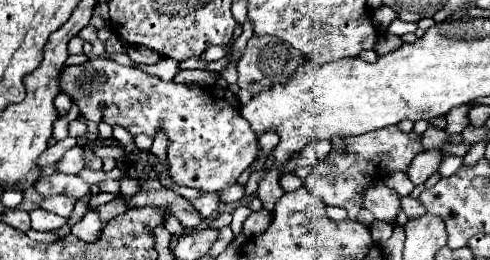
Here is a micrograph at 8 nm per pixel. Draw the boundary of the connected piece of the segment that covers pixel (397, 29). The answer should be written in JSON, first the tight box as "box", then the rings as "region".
{"box":[387,18,417,37],"region":[[[398,18],[398,19],[395,19],[389,25],[387,31],[391,34],[401,37],[406,33],[414,32],[416,29],[417,29],[417,23],[405,22]]]}

